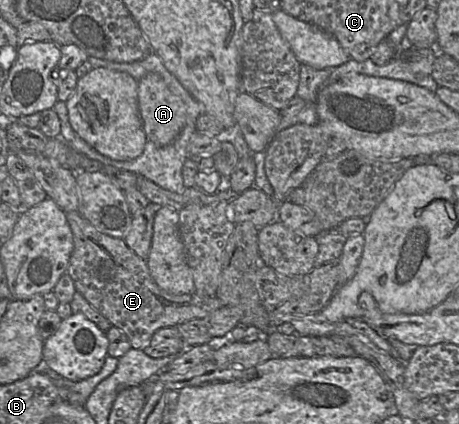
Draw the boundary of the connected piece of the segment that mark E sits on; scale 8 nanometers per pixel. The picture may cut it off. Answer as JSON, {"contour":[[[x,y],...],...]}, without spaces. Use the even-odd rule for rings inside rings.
{"contour":[[[78,211],[65,214],[74,243],[67,273],[76,291],[127,336],[133,349],[143,350],[159,329],[203,319],[223,306],[216,296],[206,297],[196,293],[173,295],[162,290],[152,278],[147,262],[138,257],[123,238],[99,232]]]}

